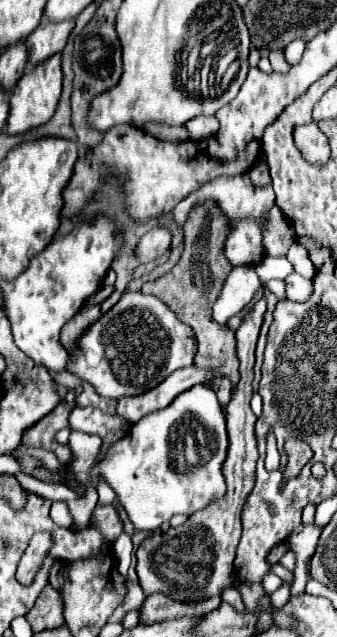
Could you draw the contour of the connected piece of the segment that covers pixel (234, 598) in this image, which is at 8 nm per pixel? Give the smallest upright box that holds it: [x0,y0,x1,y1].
[222,587,246,612]

